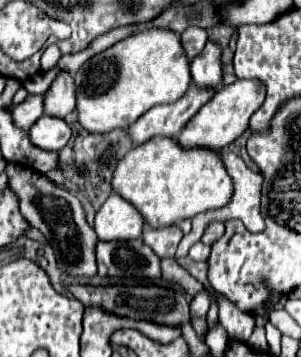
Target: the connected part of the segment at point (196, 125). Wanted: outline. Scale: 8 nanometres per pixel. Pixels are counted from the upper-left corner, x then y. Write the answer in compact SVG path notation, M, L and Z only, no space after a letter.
M238 79L232 85L222 87L220 91L216 91L214 99L208 101L194 117L192 121L180 131L180 145L184 147L206 147L206 149L214 149L220 151L222 147L230 145L232 141L236 141L248 127L250 117L254 115L254 111L260 109L260 105L264 103L266 97L266 87L262 81L256 79Z

